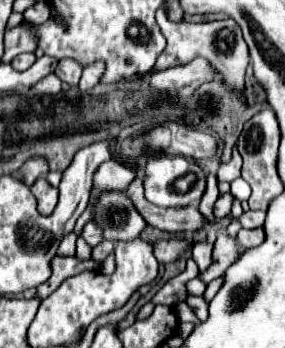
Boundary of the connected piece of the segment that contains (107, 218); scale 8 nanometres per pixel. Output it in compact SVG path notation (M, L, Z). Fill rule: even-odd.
M103 193L95 207L95 223L105 231L105 239L131 241L145 229L145 221L135 211L125 193Z

